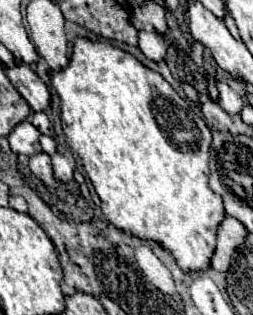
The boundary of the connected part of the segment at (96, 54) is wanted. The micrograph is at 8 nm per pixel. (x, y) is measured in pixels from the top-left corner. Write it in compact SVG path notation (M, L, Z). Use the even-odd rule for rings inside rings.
M76 38L70 64L62 72L52 72L52 86L56 88L56 92L60 96L62 128L64 128L64 134L66 134L66 142L82 160L84 170L86 170L96 194L102 200L104 218L122 232L130 232L136 238L154 240L154 242L162 244L166 250L170 250L170 254L174 256L174 260L176 260L176 264L180 266L182 272L208 270L212 256L214 256L214 250L216 250L216 230L218 230L218 224L226 218L226 212L224 212L224 206L222 206L222 198L218 194L214 194L208 186L208 178L210 178L208 148L210 148L212 134L210 134L210 128L206 126L206 122L202 120L202 116L198 116L190 108L190 104L178 92L174 92L172 86L158 72L152 72L150 68L142 66L132 54L128 54L128 52L108 44L108 42L90 42L90 40L84 40L84 38Z

